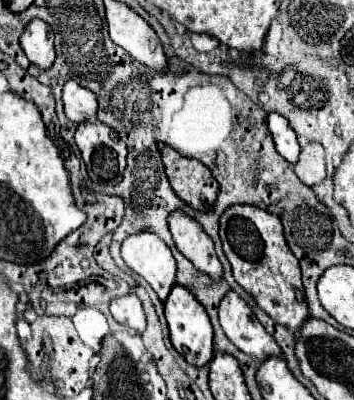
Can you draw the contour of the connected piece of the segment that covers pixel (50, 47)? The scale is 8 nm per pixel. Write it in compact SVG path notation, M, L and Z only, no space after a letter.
M34 19L28 23L26 31L20 37L20 45L30 59L40 69L50 69L56 53L54 53L54 43L52 43L52 29L48 23Z

